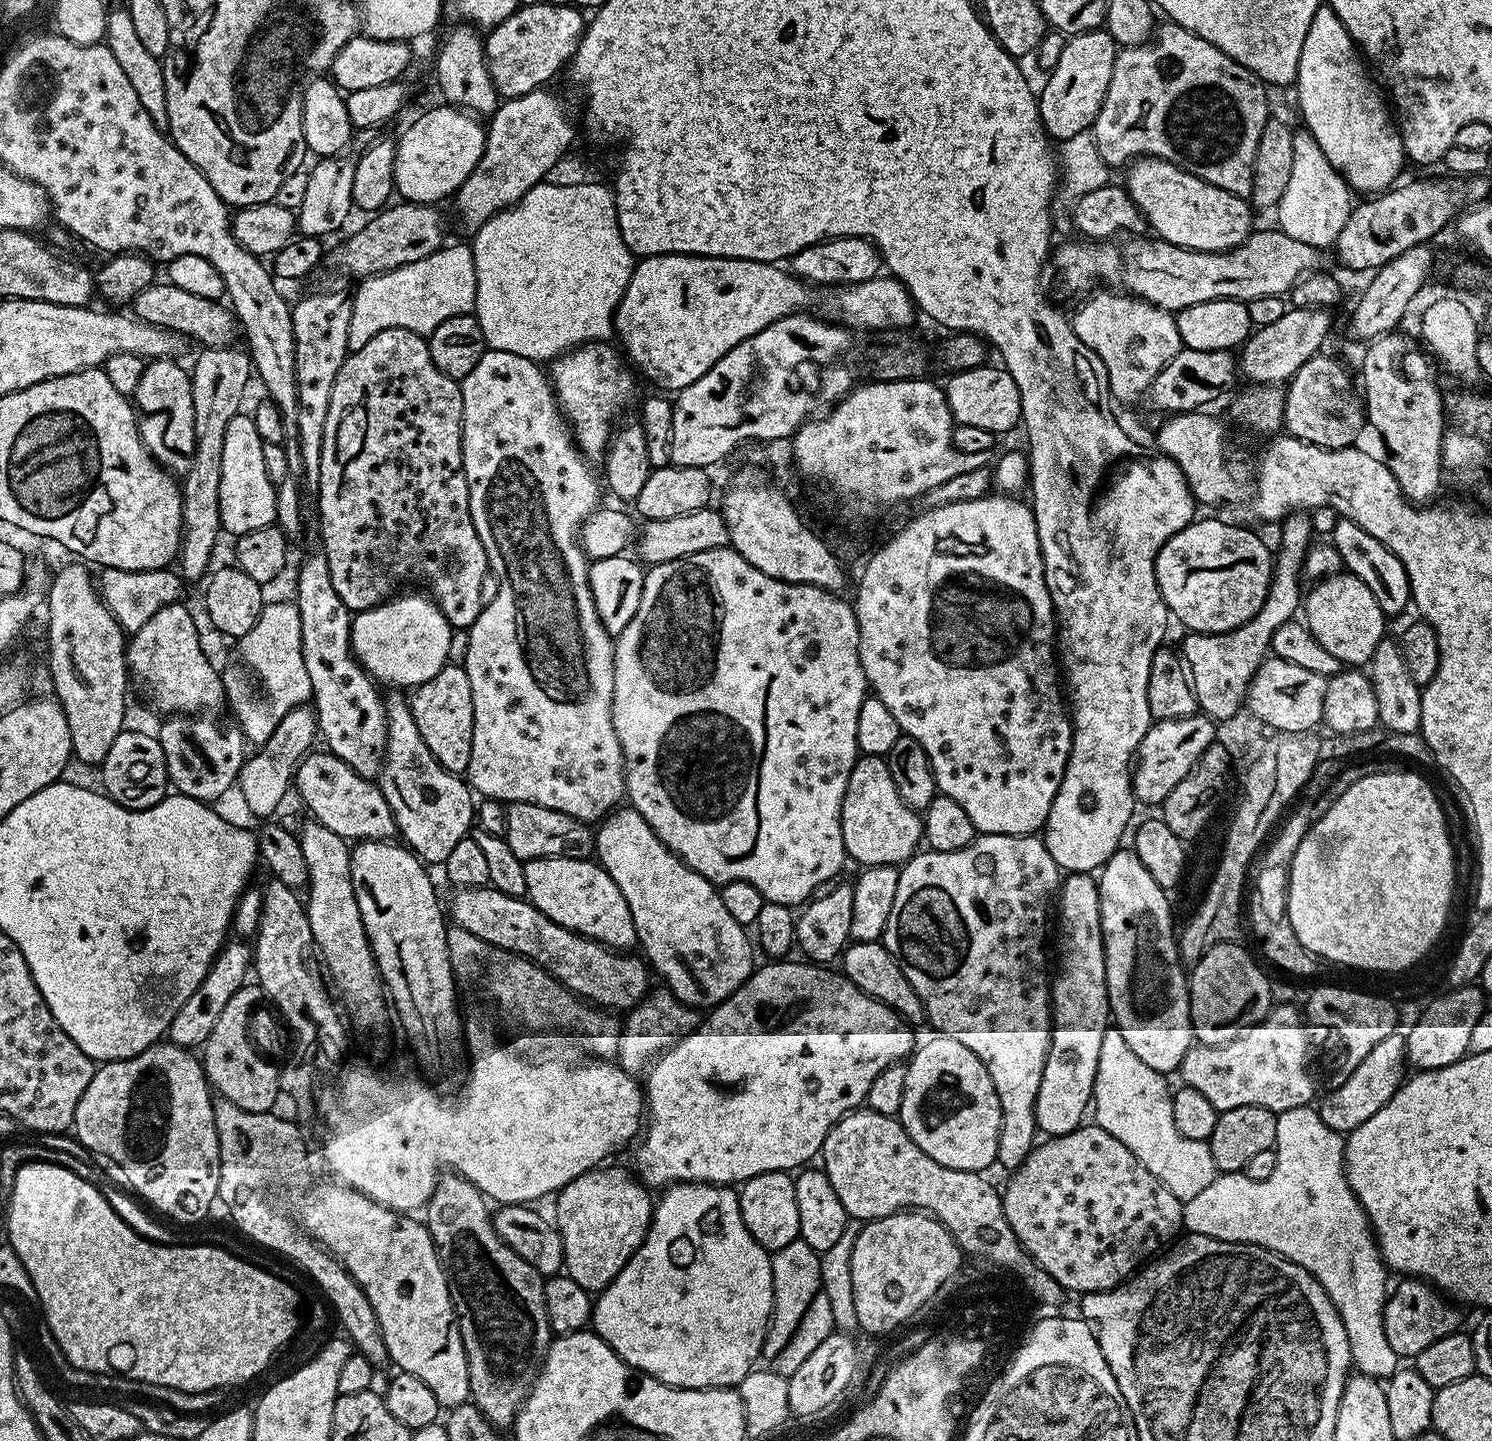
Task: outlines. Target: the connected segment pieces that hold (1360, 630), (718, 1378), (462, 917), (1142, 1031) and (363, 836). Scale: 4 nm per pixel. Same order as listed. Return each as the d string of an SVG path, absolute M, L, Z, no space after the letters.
M1341 574L1327 576L1325 580L1313 583L1311 587L1309 592L1307 589L1302 600L1302 616L1314 638L1322 642L1322 646L1326 646L1326 650L1330 650L1330 654L1334 654L1341 665L1367 665L1380 640L1386 636L1386 617L1374 594L1370 594L1366 582L1351 574Z
M673 1184L659 1193L652 1209L652 1224L648 1228L642 1246L622 1266L622 1270L595 1297L592 1305L591 1331L601 1336L611 1346L614 1354L622 1358L630 1368L660 1380L671 1388L731 1388L739 1385L748 1372L755 1369L764 1345L764 1335L772 1319L772 1258L768 1251L746 1230L742 1222L739 1195L731 1187L719 1184Z
M491 886L462 888L451 894L452 905L447 905L446 912L459 931L474 934L474 938L486 946L492 947L493 944L508 952L504 954L523 956L532 961L563 984L573 996L589 1005L629 1010L650 992L650 968L639 955L628 956L632 954L613 950L597 940L581 936L579 932L558 926L558 922L546 918L546 914L542 914L542 910L535 908L527 898L502 894L502 890Z
M1118 850L1098 872L1100 892L1101 937L1104 940L1105 980L1108 987L1108 1007L1114 1027L1126 1038L1130 1050L1161 1074L1175 1073L1188 1051L1194 1047L1190 998L1189 973L1180 963L1177 933L1172 933L1172 908L1168 905L1169 893L1150 878L1150 870L1142 866L1134 850Z
M327 750L309 751L296 768L295 791L300 791L300 800L309 808L311 819L317 820L326 830L338 834L349 842L362 840L391 841L397 835L396 819L386 802L379 783L367 776L360 776L342 758Z

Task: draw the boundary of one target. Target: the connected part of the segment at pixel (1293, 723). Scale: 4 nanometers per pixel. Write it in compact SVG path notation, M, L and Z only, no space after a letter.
M1270 656L1256 671L1246 697L1247 711L1280 734L1311 733L1323 721L1329 679L1285 659Z

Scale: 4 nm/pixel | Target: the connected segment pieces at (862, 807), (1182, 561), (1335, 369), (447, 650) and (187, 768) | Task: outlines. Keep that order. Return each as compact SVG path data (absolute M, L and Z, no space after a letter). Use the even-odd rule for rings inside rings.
M861 755L857 759L854 770L850 770L850 782L846 782L840 821L844 851L860 866L903 865L916 855L922 844L924 826L921 817L898 798L888 761L883 756Z
M1193 519L1191 524L1178 530L1174 538L1164 543L1156 559L1156 581L1164 605L1193 633L1215 634L1241 628L1256 617L1258 610L1262 610L1268 596L1268 588L1272 585L1273 549L1268 549L1263 538L1248 529L1251 527L1236 524L1227 524L1224 520Z
M1324 355L1310 357L1287 385L1283 431L1319 448L1350 448L1366 423L1364 401L1347 370L1334 357Z
M404 595L353 615L352 650L373 680L400 690L412 690L434 678L449 663L454 629L435 600L427 595Z
M172 714L158 731L165 768L171 787L179 795L195 800L216 802L219 796L233 791L240 779L240 768L246 759L244 733L235 723L215 724L204 714Z

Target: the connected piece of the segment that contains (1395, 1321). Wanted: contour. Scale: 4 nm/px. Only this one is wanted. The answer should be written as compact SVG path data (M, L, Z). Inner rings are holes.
M1404 1278L1401 1281L1396 1289L1391 1289L1384 1302L1384 1329L1396 1357L1414 1358L1422 1354L1426 1346L1438 1342L1438 1338L1446 1338L1452 1332L1461 1331L1461 1309L1451 1299L1445 1298L1423 1278Z

